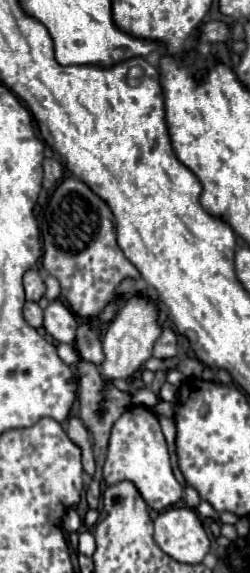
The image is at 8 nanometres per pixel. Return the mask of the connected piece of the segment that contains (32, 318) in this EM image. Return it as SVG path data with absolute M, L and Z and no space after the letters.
M26 301L24 303L24 319L26 319L26 323L30 325L30 327L34 327L34 329L38 329L38 327L42 327L42 309L38 307L38 303L34 303L34 301Z

